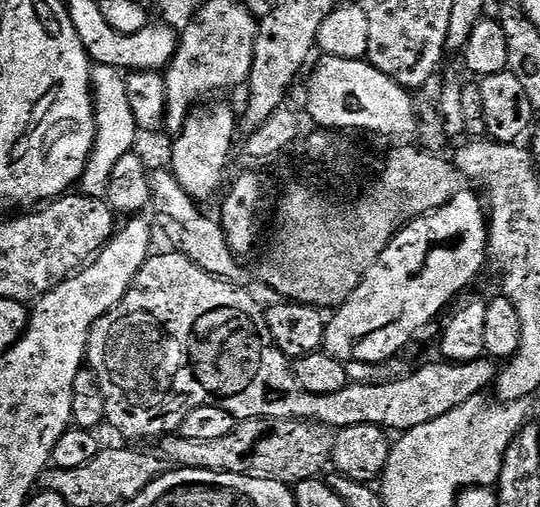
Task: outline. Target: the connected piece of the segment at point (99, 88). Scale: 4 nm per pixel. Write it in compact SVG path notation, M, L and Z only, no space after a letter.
M95 65L90 76L90 85L94 95L94 119L98 125L98 131L94 141L94 151L88 160L80 183L80 190L89 198L105 198L108 192L109 177L112 176L116 163L122 156L135 149L136 127L132 107L128 105L128 92L123 71L111 66Z

